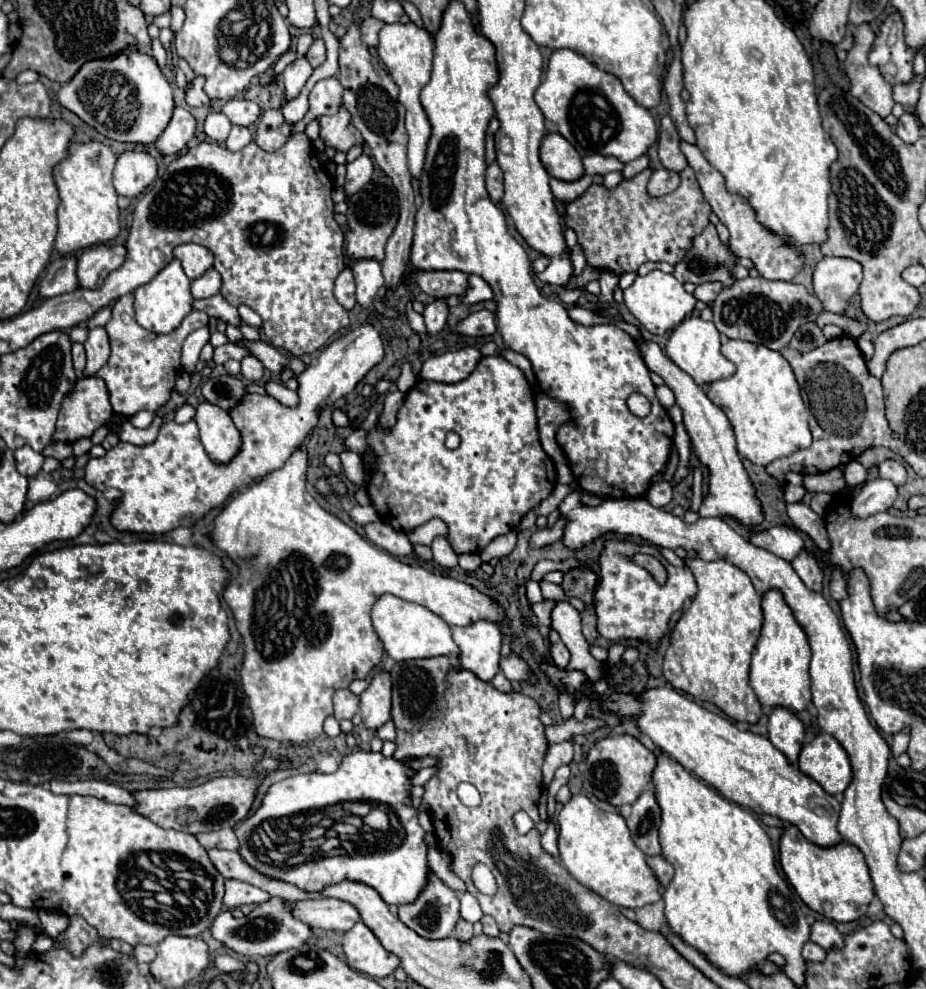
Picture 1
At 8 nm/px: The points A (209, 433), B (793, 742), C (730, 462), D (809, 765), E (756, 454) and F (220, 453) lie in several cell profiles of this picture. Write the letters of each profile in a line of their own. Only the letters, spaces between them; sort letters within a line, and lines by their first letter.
A F
B
C
D
E

